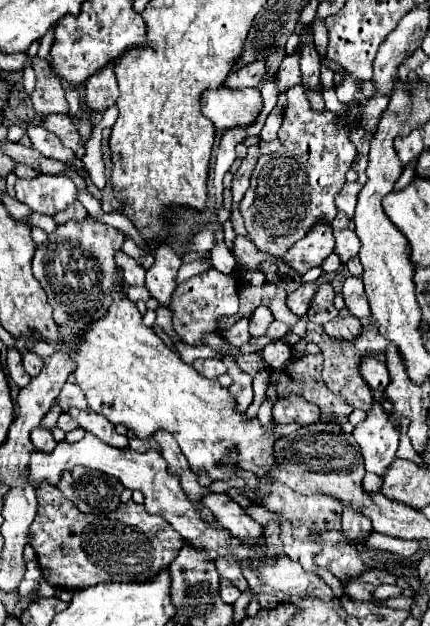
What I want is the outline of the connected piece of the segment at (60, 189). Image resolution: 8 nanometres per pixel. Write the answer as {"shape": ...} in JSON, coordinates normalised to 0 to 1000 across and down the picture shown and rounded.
{"shape":[[[88,278],[84,284],[37,288],[37,316],[65,326],[74,339],[126,345],[130,339],[181,323],[181,300],[149,278]]]}

